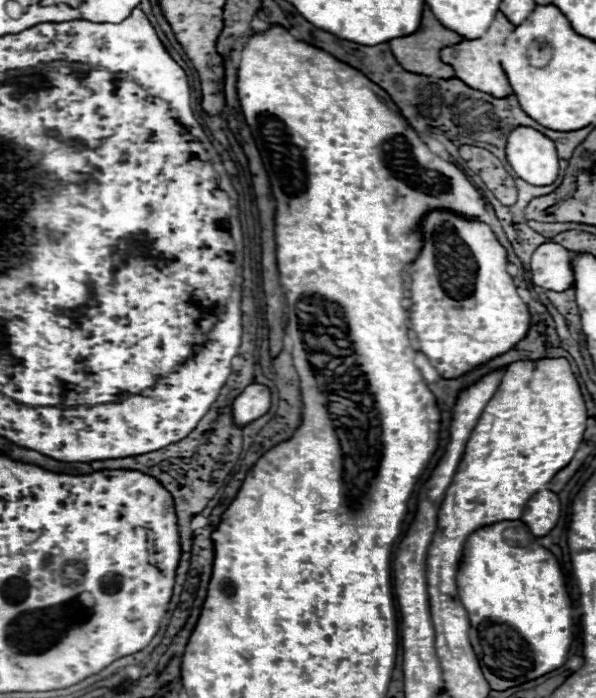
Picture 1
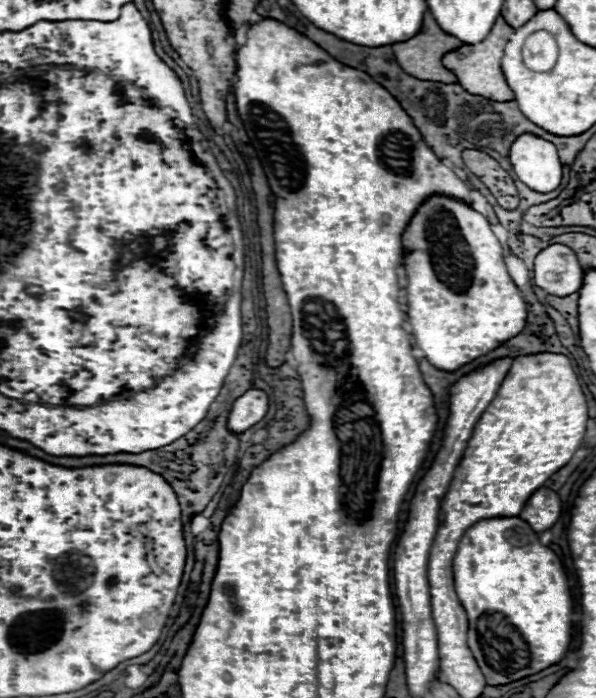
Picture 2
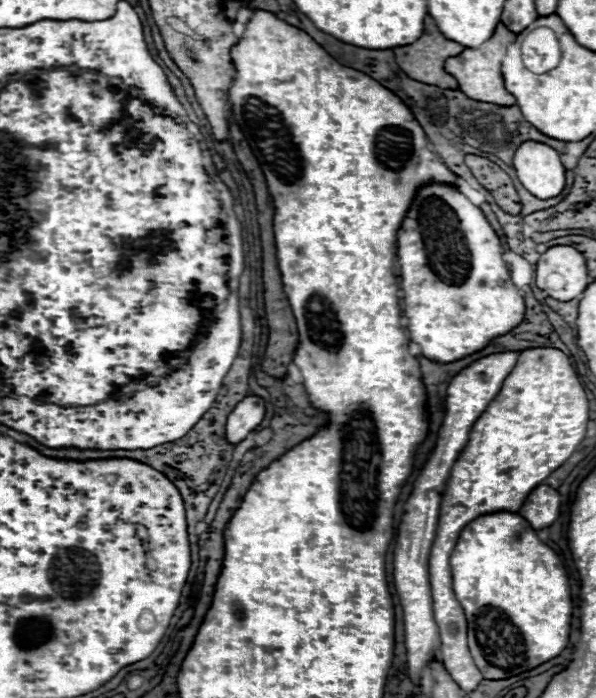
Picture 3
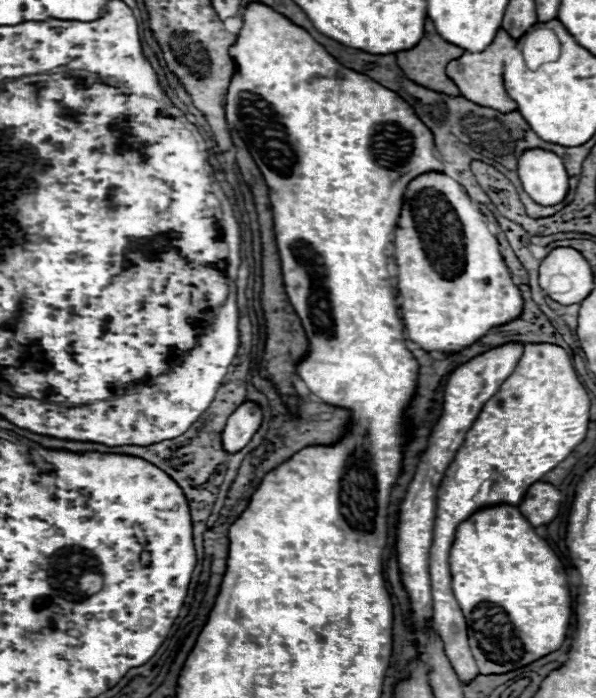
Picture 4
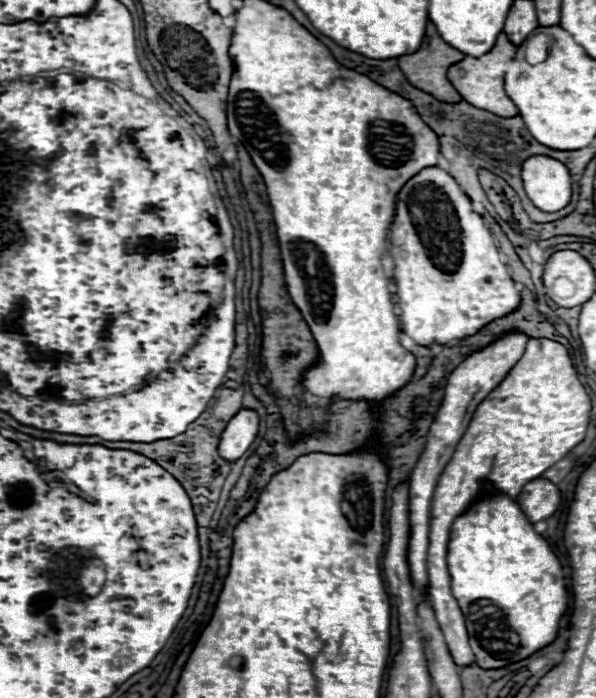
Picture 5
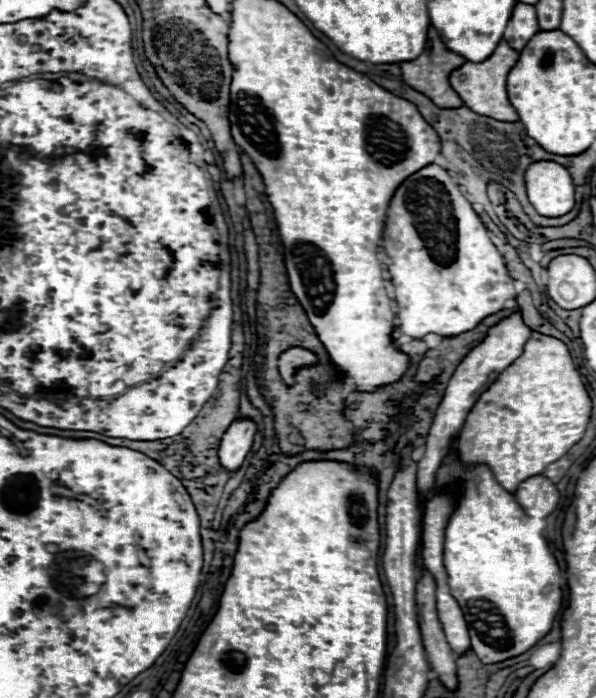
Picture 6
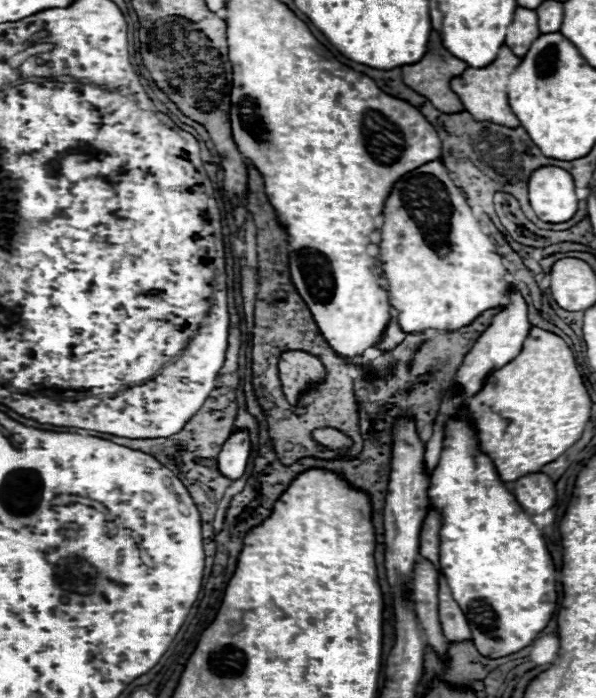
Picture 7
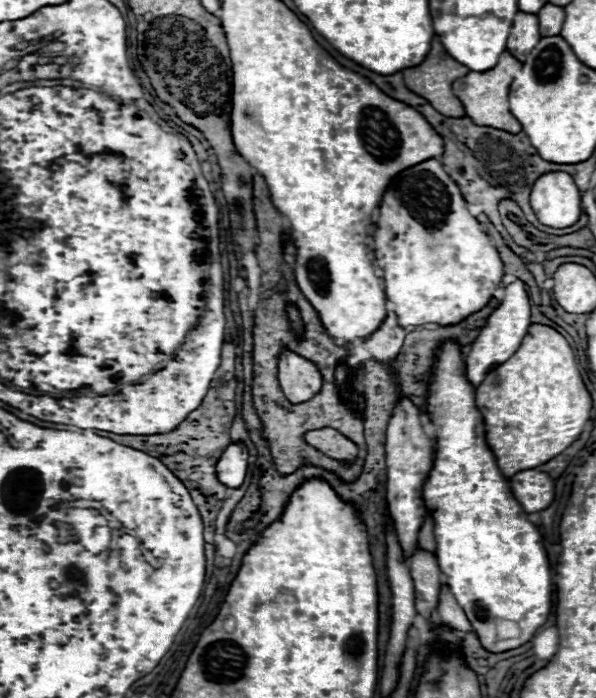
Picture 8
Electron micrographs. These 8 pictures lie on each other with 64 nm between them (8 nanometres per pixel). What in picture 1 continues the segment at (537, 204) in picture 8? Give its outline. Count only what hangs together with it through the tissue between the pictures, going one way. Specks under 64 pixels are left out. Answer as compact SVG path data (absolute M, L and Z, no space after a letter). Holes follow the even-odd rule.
M518 126L508 134L506 160L522 180L534 186L550 184L558 176L554 142L530 126Z

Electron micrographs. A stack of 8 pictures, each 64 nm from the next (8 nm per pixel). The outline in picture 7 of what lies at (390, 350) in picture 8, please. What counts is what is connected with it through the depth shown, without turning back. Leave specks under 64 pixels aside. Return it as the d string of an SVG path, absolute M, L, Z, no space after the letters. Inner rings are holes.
M390 320L388 328L386 328L384 336L382 336L380 348L382 348L382 350L392 350L392 348L396 348L396 346L404 340L404 336L406 336L406 334L400 330L400 326L396 324L396 320Z

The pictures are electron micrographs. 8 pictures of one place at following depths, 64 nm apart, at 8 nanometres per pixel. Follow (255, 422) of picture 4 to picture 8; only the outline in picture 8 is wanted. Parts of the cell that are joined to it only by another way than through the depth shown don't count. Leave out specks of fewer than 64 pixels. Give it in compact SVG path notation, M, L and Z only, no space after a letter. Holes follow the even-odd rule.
M234 442L224 450L222 458L218 458L216 474L220 482L224 482L228 488L238 488L244 482L246 468L248 468L248 450L242 442Z

